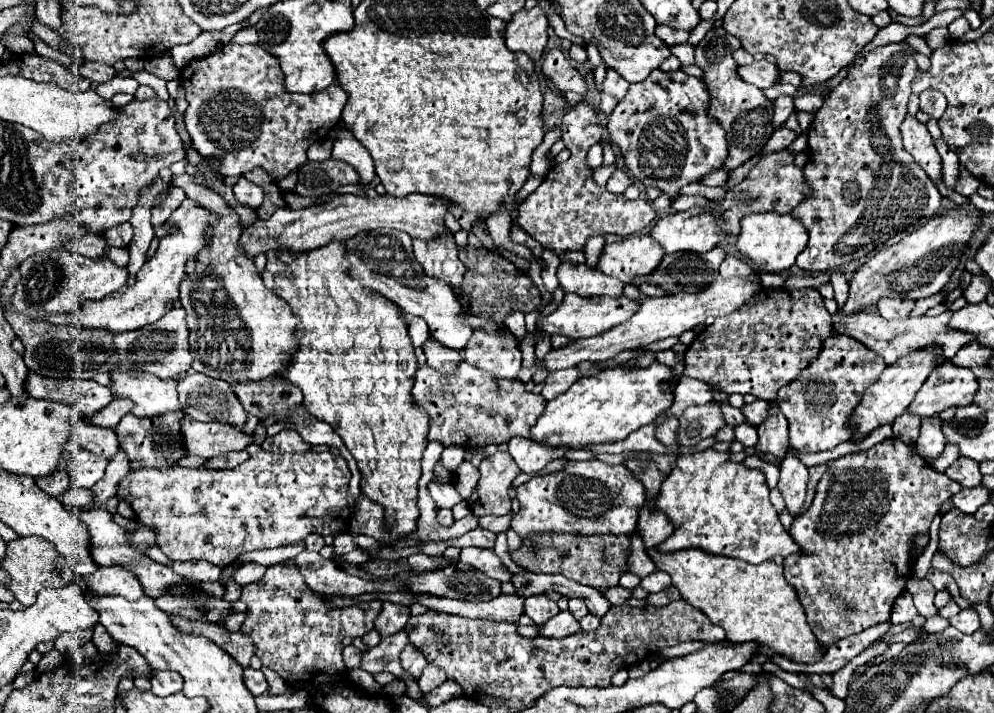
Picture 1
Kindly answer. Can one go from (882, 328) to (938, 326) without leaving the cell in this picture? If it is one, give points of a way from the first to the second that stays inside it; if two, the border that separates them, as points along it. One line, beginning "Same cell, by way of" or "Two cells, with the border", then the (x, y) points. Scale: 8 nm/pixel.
Same cell, by way of (910, 324)

